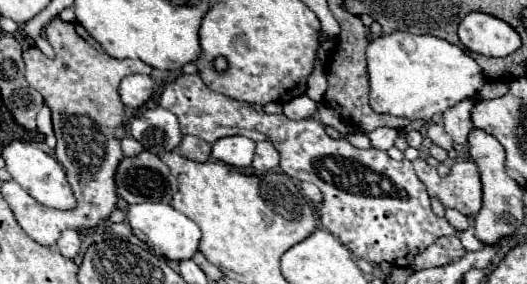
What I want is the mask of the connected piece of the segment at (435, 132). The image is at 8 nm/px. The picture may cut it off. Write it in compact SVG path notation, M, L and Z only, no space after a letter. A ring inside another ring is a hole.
M430 123L426 135L432 139L434 145L440 145L440 147L446 149L446 151L452 149L452 139L450 139L450 135L444 131L442 125L438 125L438 123Z

